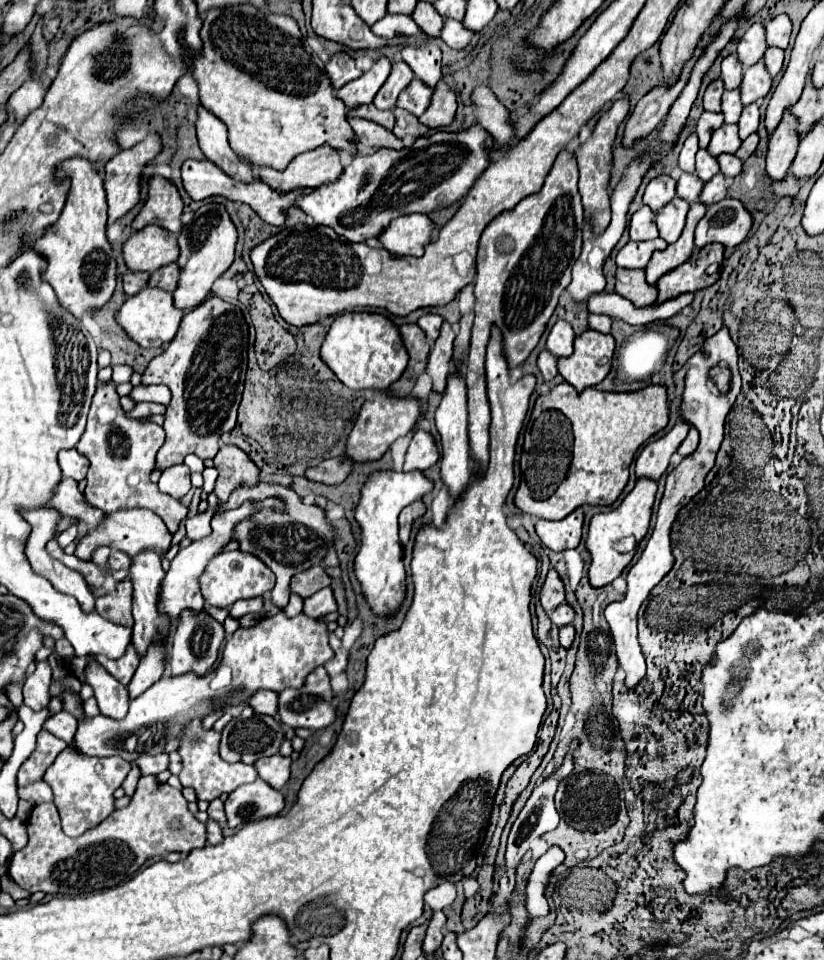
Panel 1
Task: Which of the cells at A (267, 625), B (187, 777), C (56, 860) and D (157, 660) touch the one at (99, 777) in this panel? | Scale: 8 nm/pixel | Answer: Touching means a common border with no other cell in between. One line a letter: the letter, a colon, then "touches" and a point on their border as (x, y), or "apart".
A: touches (100, 756)
B: apart
C: touches (80, 834)
D: apart

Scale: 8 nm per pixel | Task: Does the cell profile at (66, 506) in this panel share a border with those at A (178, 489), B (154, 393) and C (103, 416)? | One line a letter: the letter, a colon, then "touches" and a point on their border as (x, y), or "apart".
A: apart
B: apart
C: touches (92, 504)

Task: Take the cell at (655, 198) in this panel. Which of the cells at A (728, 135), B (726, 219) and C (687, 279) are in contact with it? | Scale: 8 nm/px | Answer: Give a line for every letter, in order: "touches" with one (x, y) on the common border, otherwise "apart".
A: apart
B: apart
C: apart

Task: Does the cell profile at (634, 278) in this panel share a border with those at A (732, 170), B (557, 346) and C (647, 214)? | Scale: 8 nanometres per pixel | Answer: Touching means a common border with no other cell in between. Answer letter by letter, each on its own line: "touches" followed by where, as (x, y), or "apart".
A: apart
B: apart
C: apart

